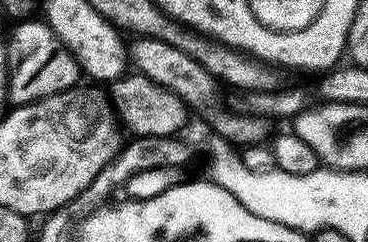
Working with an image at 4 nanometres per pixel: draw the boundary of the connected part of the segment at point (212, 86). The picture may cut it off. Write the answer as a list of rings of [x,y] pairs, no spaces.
[[[137,38],[131,44],[131,64],[138,73],[145,75],[153,83],[159,83],[165,88],[169,88],[181,100],[185,101],[190,109],[195,113],[202,112],[205,120],[222,136],[225,140],[230,140],[233,144],[261,144],[265,139],[268,141],[270,121],[261,114],[254,114],[252,111],[228,112],[225,104],[221,101],[222,89],[213,75],[199,62],[187,58],[183,50],[175,50],[175,46],[167,46],[167,42],[158,40],[146,40]]]

